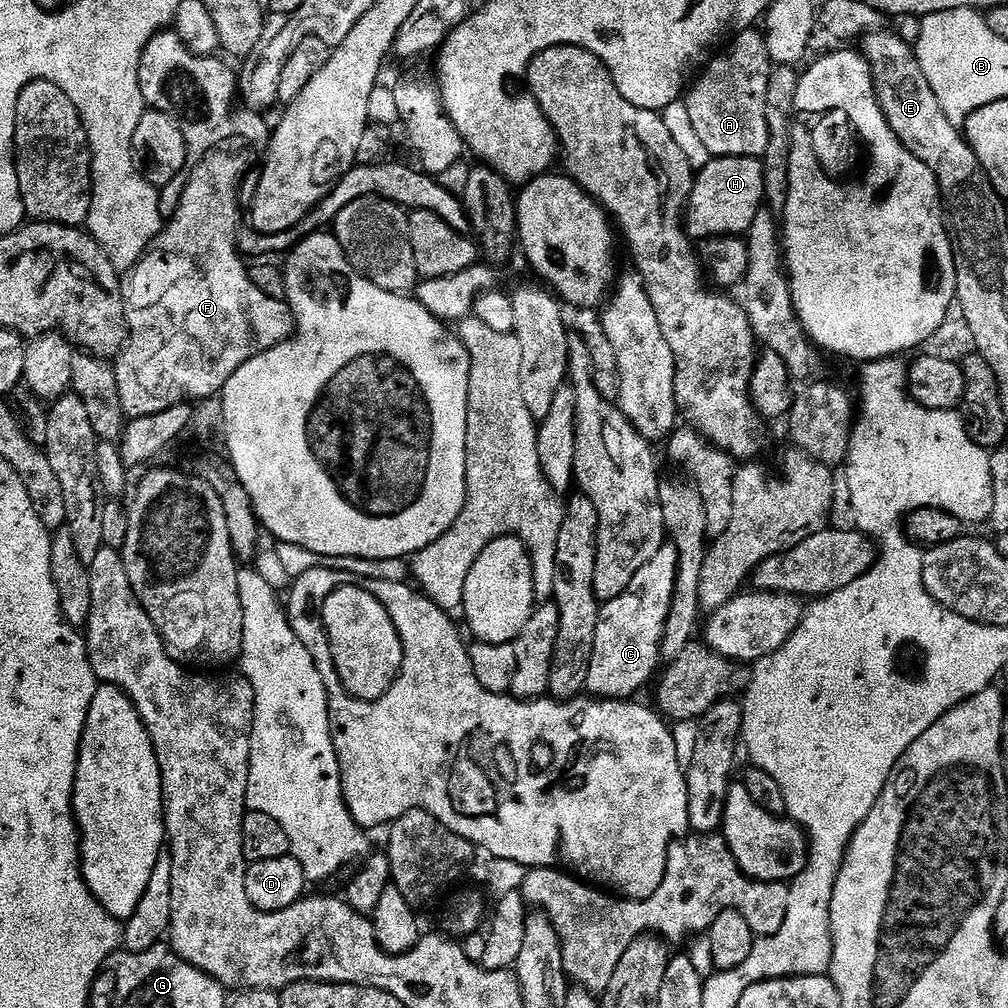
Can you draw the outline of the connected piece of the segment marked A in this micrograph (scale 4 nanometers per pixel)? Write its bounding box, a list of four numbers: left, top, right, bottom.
[686,30,774,157]

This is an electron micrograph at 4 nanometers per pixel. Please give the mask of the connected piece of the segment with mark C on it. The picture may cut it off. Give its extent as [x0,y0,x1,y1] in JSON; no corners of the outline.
[587,542,678,700]

